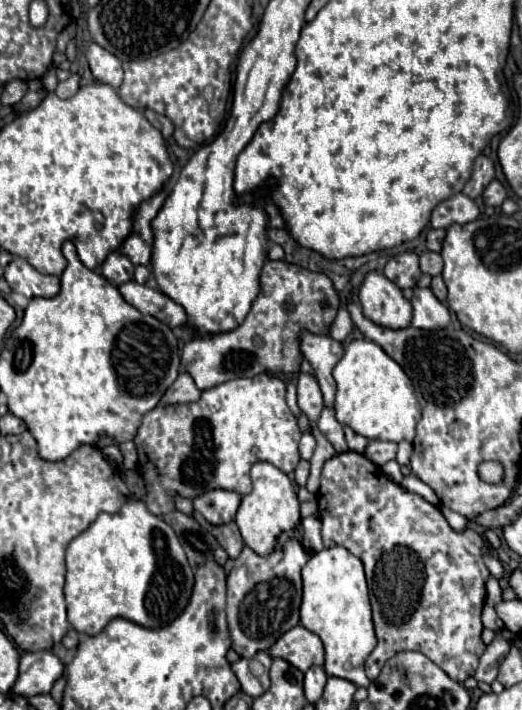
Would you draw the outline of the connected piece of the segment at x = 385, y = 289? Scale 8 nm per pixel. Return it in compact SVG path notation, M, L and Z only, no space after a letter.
M370 271L358 291L362 311L382 327L408 327L412 321L412 305L402 295L402 289L382 273Z

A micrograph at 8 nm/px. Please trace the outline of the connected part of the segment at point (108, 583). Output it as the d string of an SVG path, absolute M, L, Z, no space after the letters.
M126 501L114 515L102 513L84 533L66 549L66 605L70 625L86 635L98 635L110 619L124 617L142 627L162 627L180 615L192 593L194 573L186 561L184 549L172 527L158 515L152 515L144 501Z

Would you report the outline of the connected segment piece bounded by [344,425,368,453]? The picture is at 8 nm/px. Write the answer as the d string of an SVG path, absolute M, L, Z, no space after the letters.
M344 425L344 433L346 433L346 441L348 441L348 447L350 451L356 451L356 453L364 453L366 447L368 447L368 439L354 433L348 425Z

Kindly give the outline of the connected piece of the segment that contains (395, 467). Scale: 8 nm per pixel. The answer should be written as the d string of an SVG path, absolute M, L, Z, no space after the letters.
M396 460L387 462L384 466L382 466L382 471L384 471L385 475L388 475L390 479L398 484L400 484L402 479L404 478L401 472L401 467Z

